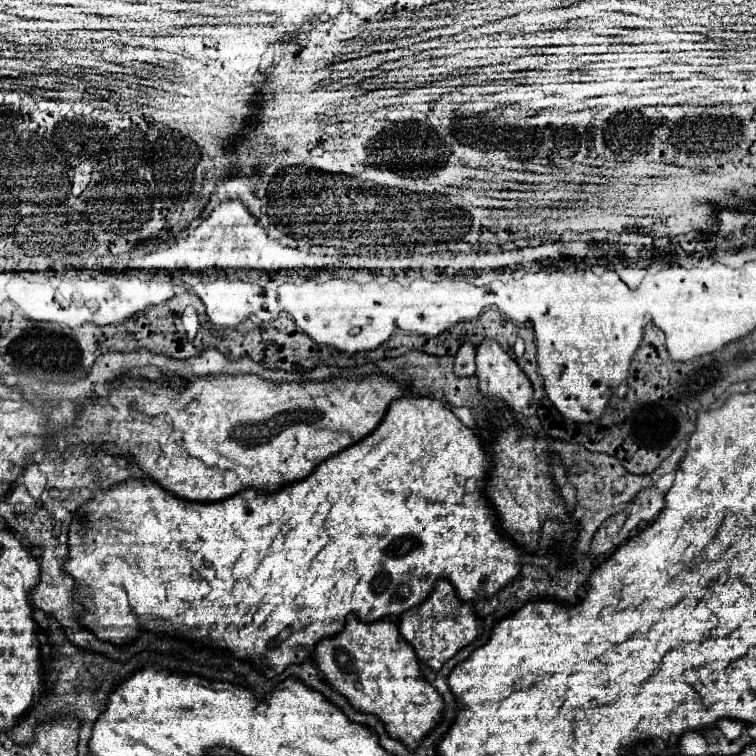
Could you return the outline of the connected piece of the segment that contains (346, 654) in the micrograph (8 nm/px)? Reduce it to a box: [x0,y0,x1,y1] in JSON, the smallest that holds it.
[314,615,444,751]

